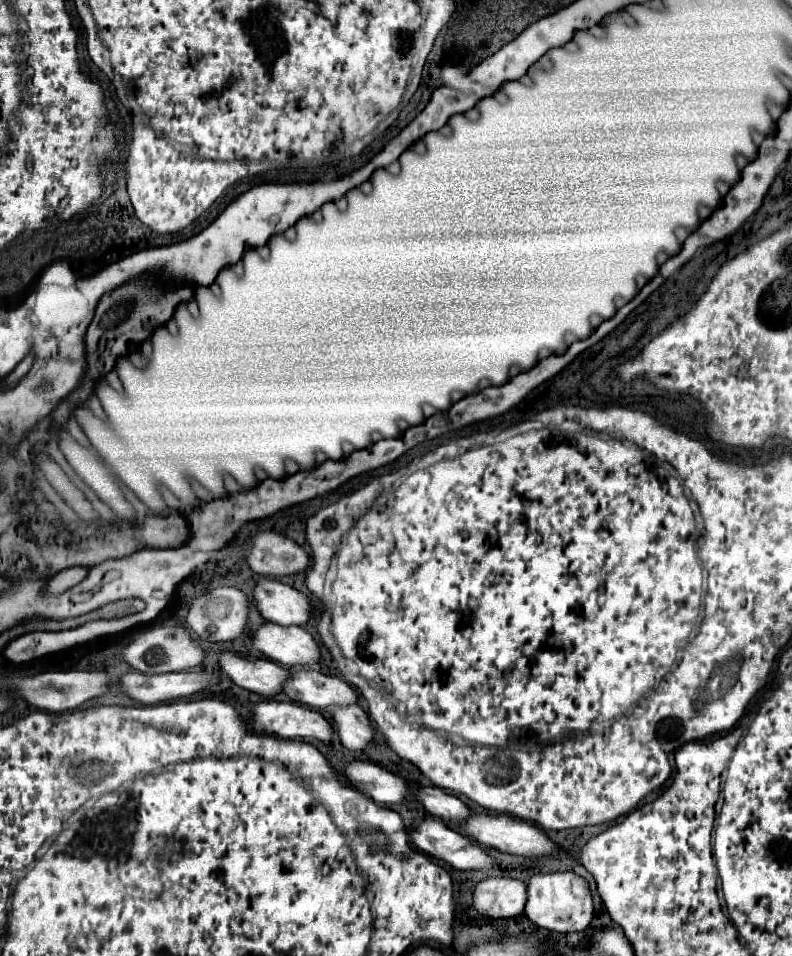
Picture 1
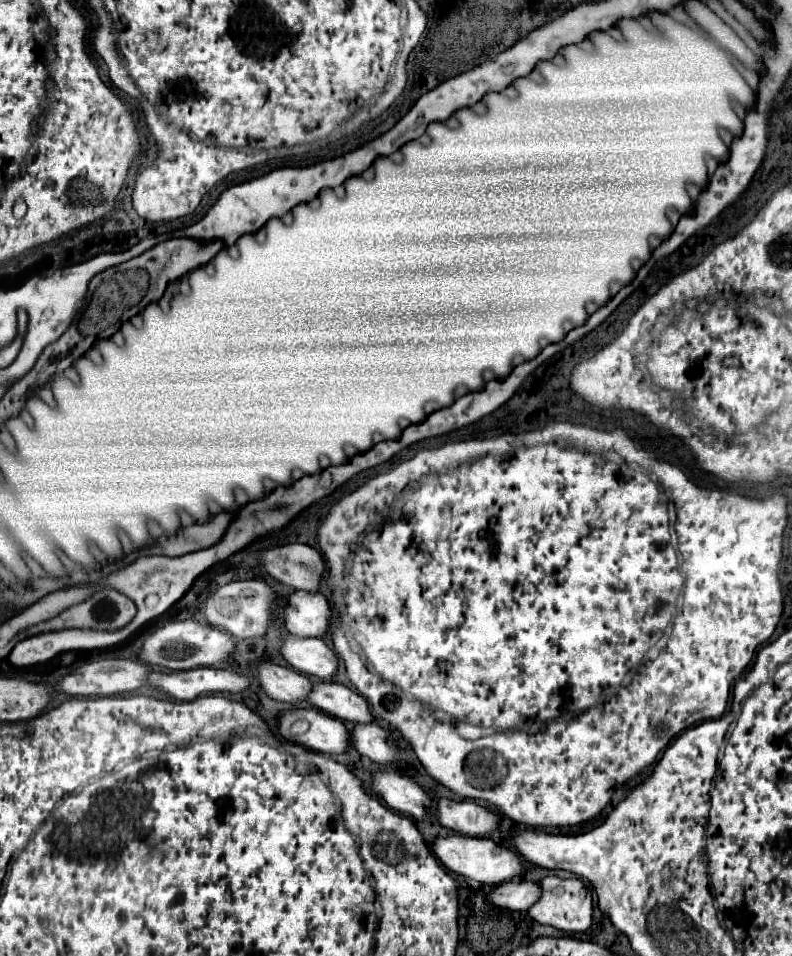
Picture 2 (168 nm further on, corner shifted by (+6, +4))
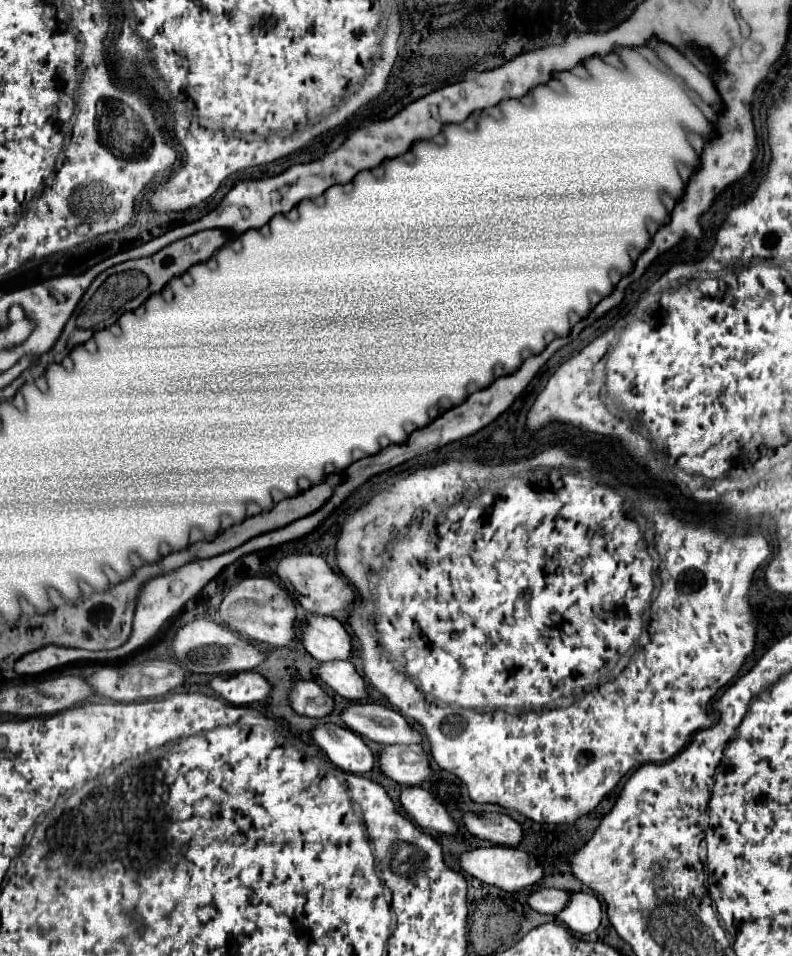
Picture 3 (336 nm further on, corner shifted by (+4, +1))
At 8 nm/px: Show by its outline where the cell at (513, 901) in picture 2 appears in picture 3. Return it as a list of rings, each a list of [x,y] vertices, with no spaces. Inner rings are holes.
[[[545,888],[545,890],[537,890],[529,896],[529,906],[541,914],[557,914],[561,912],[561,908],[567,906],[569,902],[569,894],[567,890],[555,890],[555,888]]]

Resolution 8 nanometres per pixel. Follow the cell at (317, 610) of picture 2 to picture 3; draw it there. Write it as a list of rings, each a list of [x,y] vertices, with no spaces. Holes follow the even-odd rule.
[[[309,614],[303,626],[303,646],[319,662],[349,660],[353,644],[339,620],[331,616]]]

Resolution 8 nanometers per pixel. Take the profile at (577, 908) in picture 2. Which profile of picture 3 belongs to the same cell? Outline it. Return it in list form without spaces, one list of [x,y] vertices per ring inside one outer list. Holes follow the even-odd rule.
[[[573,892],[569,904],[557,914],[557,918],[579,934],[591,934],[601,924],[601,904],[593,894]]]

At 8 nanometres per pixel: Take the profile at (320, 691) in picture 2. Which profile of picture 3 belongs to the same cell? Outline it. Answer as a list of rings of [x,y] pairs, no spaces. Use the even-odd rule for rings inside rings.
[[[357,702],[345,708],[341,718],[347,724],[347,728],[383,746],[423,742],[423,736],[417,730],[413,730],[397,710],[385,708],[381,704]]]

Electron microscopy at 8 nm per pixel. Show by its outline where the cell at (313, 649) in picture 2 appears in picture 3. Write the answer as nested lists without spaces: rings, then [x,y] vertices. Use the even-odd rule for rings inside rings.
[[[345,660],[345,662],[325,662],[319,668],[319,676],[325,684],[329,684],[339,696],[359,702],[367,698],[367,686],[363,676],[355,670],[355,666]]]

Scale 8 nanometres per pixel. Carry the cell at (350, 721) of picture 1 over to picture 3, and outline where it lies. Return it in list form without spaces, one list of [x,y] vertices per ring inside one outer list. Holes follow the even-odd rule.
[[[383,746],[379,764],[385,776],[403,786],[421,786],[431,778],[431,764],[423,746]]]

